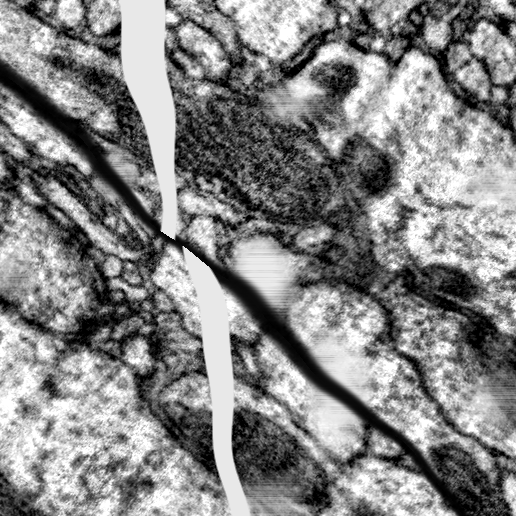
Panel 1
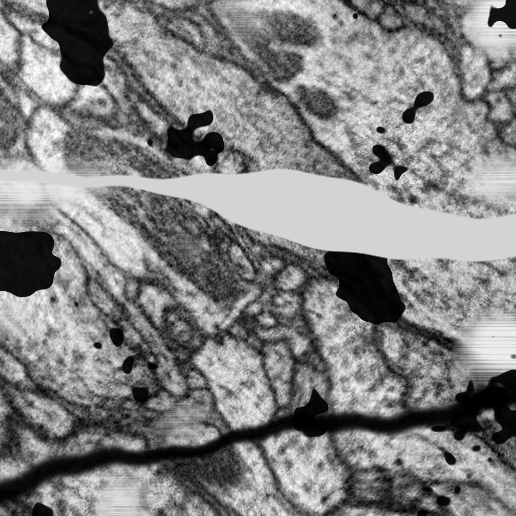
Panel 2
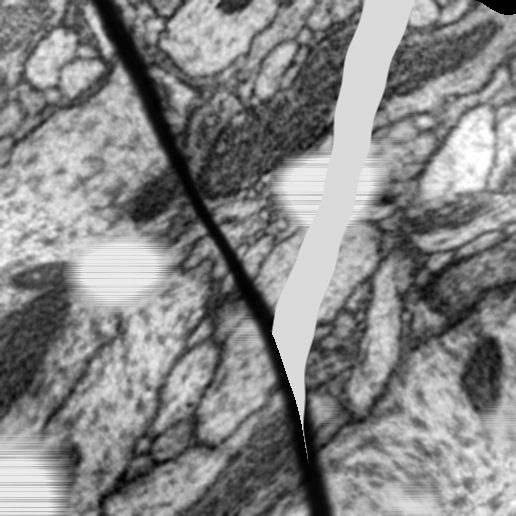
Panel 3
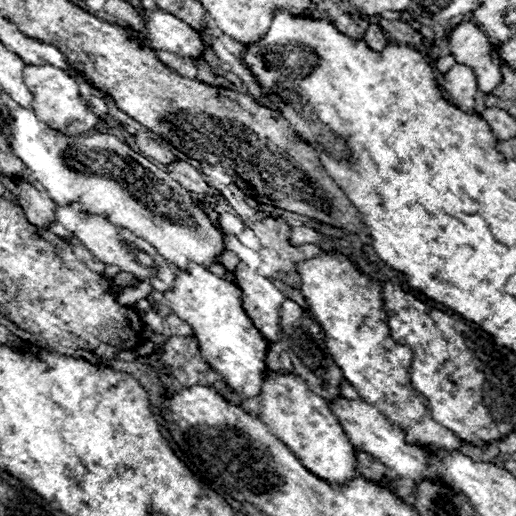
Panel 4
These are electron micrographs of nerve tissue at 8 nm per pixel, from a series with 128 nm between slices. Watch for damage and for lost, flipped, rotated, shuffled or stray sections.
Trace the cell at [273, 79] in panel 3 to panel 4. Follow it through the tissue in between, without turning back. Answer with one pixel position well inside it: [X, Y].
[164, 30]

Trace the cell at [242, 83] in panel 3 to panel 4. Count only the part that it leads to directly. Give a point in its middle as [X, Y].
[190, 10]

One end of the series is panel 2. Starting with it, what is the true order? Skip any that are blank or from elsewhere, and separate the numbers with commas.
2, 4, 1, 3

